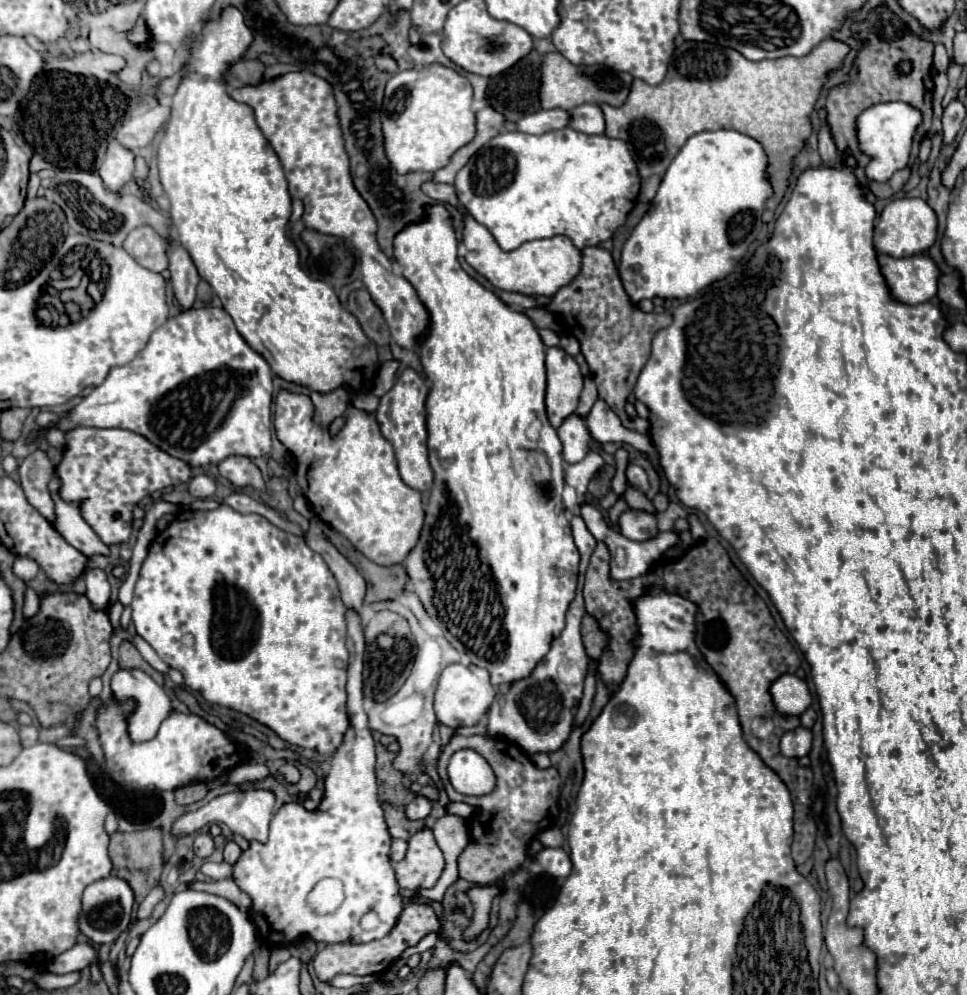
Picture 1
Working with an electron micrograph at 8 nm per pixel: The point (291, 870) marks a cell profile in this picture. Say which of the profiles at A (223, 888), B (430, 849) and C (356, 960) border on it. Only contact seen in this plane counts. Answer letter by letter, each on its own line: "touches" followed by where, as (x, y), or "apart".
A: touches (243, 892)
B: touches (398, 882)
C: touches (369, 941)

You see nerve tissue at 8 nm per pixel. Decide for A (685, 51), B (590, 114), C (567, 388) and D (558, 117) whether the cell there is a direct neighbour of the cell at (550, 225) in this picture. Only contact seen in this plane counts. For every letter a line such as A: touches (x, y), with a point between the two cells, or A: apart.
A: touches (629, 148)
B: touches (584, 133)
C: apart
D: touches (540, 133)

